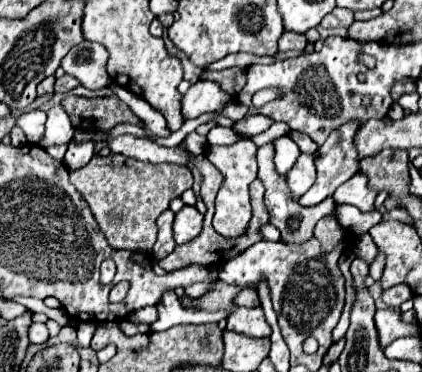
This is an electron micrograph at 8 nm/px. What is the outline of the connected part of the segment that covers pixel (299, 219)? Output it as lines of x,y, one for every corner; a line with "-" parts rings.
274,144
260,146
260,162
258,162
258,172
260,174
258,174
258,178
262,180
262,184
266,188
264,200
266,200
266,206
268,206
270,224
274,224
282,232
282,242
286,242
286,244
304,244
304,242
308,242
314,236
316,222
332,212
334,200
332,198
326,198
324,202
320,202
318,206
312,206
312,208
300,206
298,202
292,200
292,194
290,194
290,190
288,190
288,186
284,182
284,176
276,174
272,160
274,160

